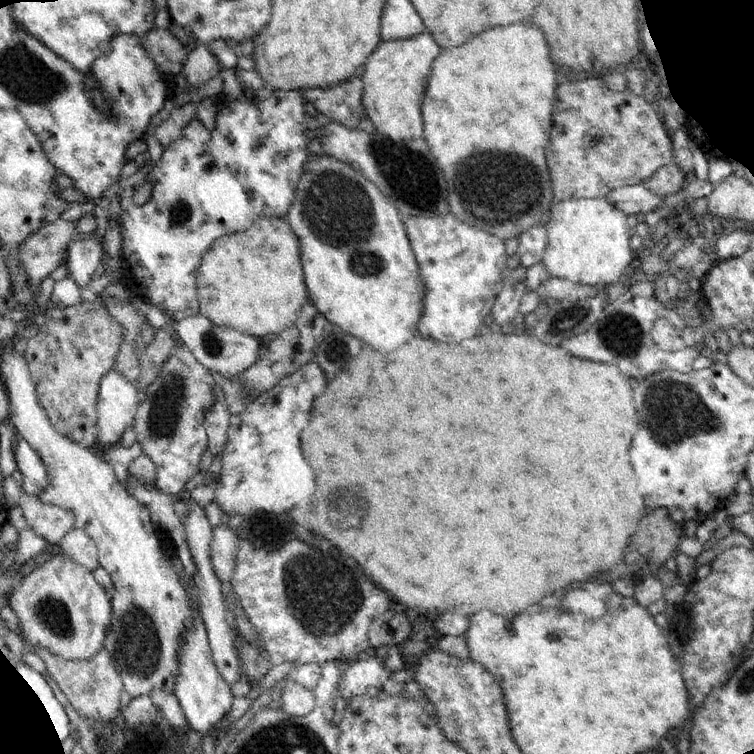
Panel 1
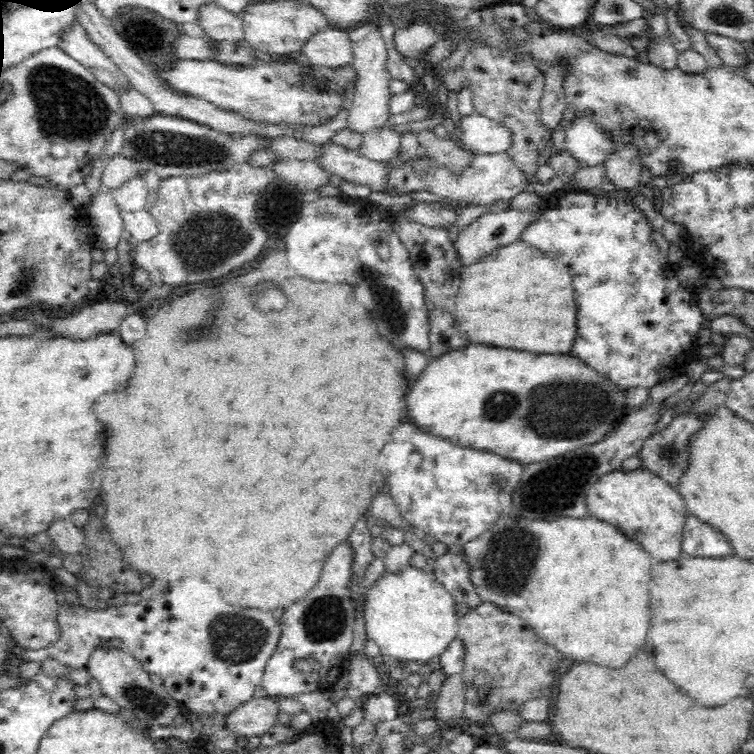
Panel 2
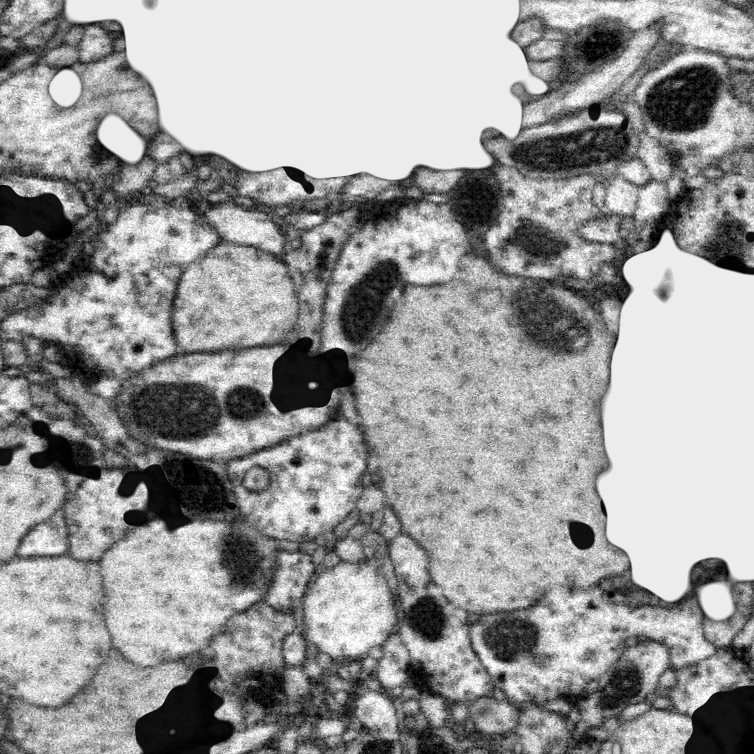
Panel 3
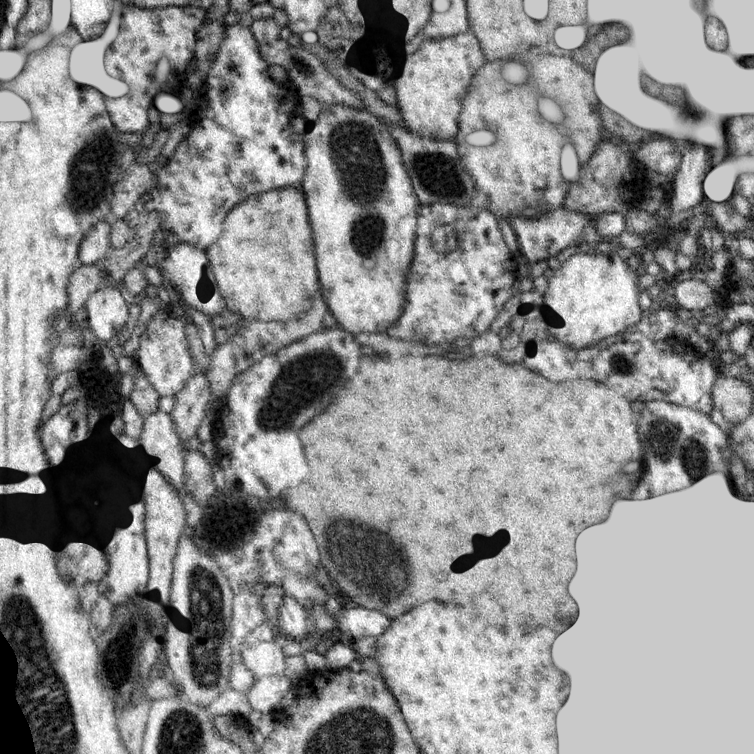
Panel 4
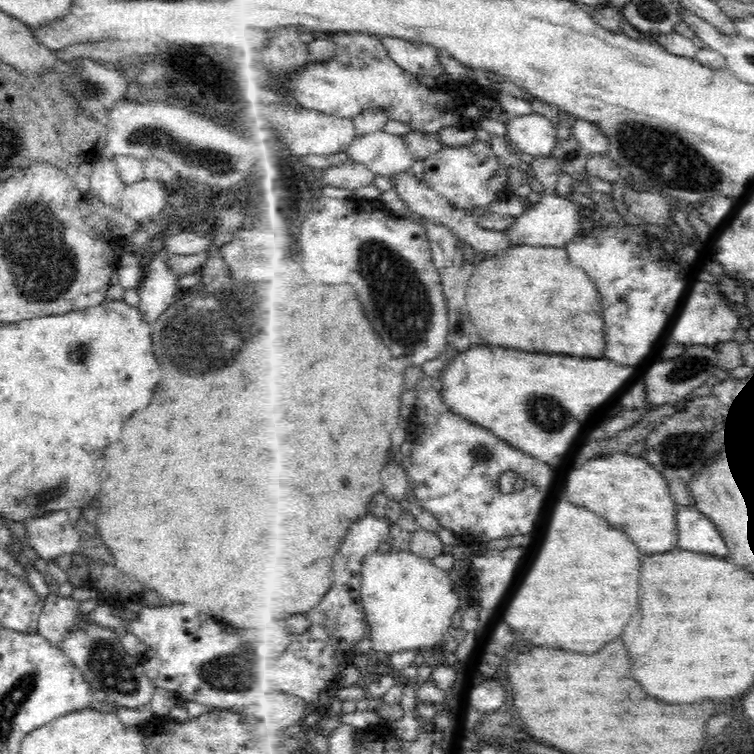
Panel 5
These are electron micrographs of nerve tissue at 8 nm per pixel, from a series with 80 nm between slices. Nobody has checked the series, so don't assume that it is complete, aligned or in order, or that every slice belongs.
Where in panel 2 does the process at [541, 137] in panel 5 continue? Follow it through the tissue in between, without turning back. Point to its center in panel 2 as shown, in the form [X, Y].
[481, 135]

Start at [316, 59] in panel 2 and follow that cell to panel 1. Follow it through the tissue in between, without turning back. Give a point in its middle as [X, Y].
[78, 545]

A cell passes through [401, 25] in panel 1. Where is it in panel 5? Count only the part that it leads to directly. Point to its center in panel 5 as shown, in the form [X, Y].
[697, 533]

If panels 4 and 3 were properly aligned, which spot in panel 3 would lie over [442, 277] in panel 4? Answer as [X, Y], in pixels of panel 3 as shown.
[296, 465]

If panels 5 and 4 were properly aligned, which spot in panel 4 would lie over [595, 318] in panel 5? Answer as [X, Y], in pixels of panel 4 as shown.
[264, 196]

